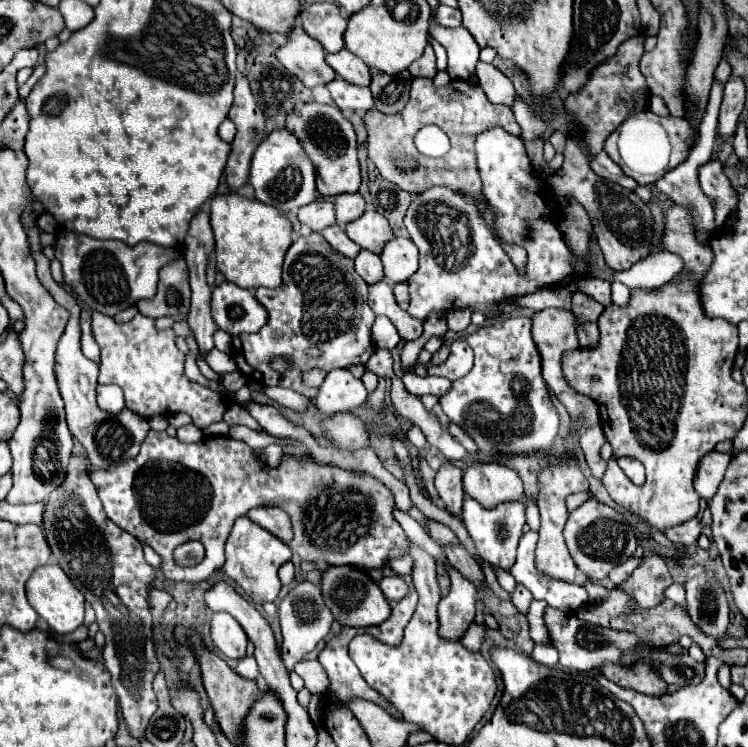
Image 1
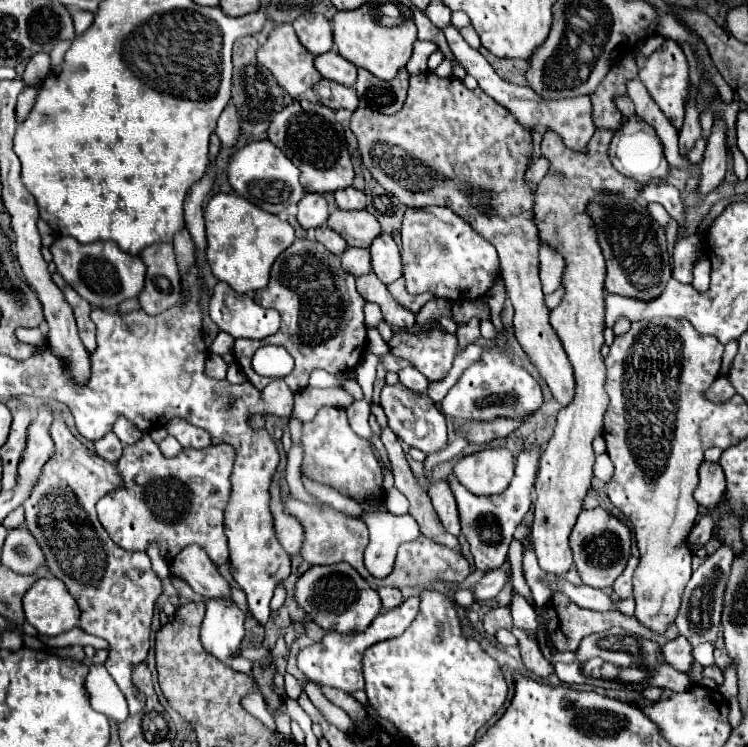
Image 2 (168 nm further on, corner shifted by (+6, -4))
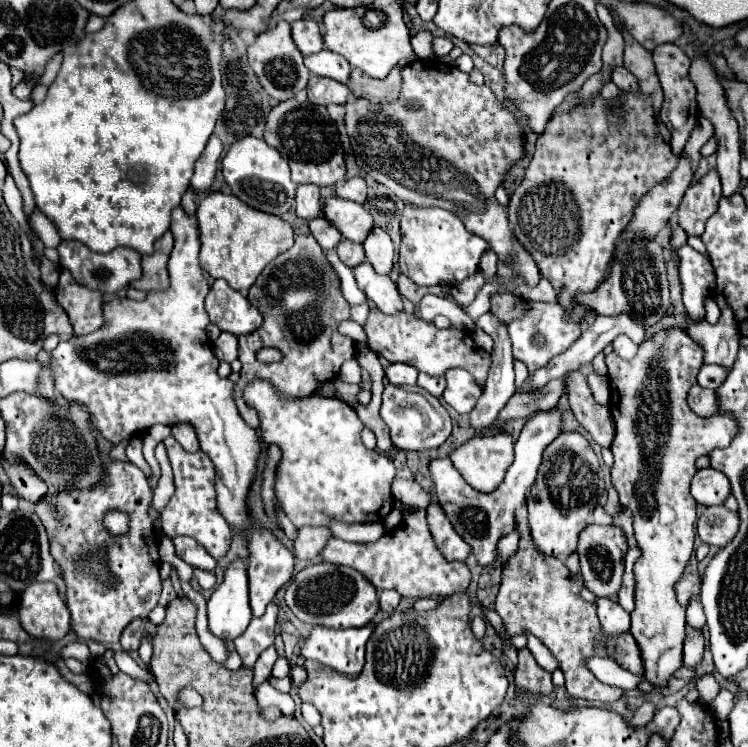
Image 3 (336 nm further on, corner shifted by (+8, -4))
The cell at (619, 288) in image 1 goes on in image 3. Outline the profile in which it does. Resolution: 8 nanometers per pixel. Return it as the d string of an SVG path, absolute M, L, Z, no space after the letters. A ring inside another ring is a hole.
M622 334L622 336L618 336L618 338L612 342L612 348L616 350L618 356L622 356L622 358L632 358L632 356L636 354L636 348L638 348L638 346L636 346L628 336Z

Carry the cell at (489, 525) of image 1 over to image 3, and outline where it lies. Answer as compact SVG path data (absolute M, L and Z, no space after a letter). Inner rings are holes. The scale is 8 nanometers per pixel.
M538 412L536 416L532 416L526 422L526 426L522 428L520 438L516 440L516 446L514 446L516 458L514 458L512 466L508 468L504 482L494 492L488 492L488 494L482 494L482 492L474 490L472 486L468 486L464 482L464 478L460 476L460 472L452 466L450 458L436 458L430 462L430 476L434 480L436 500L444 508L444 512L446 512L448 520L452 522L452 526L456 528L456 532L472 546L472 554L476 556L480 566L494 564L494 560L498 556L500 538L504 538L506 534L510 534L514 530L516 510L526 504L528 490L534 484L538 466L542 462L542 452L560 434L560 426L562 426L562 420L560 420L558 412Z

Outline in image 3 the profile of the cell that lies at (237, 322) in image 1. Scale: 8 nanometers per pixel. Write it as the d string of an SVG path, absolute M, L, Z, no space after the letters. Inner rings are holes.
M216 280L206 296L206 312L210 322L230 334L250 334L264 322L258 308L254 308L246 296L230 288L224 280Z

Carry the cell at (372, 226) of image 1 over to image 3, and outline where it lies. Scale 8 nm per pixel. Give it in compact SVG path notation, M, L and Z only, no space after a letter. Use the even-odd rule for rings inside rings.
M336 196L326 198L324 218L328 218L330 224L336 226L340 234L352 242L364 242L374 226L372 216L366 212L362 204L340 200Z

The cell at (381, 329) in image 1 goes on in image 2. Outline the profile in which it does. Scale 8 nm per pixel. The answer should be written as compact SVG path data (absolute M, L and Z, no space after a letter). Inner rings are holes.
M372 302L364 304L364 316L366 316L366 324L368 326L378 326L378 322L382 320L380 308L376 304L372 304Z

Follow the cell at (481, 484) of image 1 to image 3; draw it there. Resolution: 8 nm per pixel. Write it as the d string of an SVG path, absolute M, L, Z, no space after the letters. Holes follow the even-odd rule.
M502 432L496 436L478 436L468 440L466 444L462 444L460 448L456 448L450 454L450 460L454 464L454 468L462 474L462 478L476 490L480 492L492 492L500 486L500 482L506 476L508 466L514 460L514 440L510 434Z

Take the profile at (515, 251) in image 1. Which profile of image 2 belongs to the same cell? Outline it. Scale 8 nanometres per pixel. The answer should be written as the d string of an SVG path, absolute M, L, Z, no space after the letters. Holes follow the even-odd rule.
M432 72L410 76L408 98L400 112L394 116L384 116L370 108L356 108L350 128L358 138L358 150L364 166L386 192L396 196L408 208L448 206L496 248L500 256L500 276L516 310L514 336L532 364L544 376L554 398L562 406L568 406L576 388L574 372L554 328L548 322L550 312L544 306L544 294L538 278L538 230L530 214L534 206L534 192L524 182L528 158L532 156L532 132L526 132L526 128L522 128L522 124L518 124L518 120L514 120L506 108L502 108L492 96L486 96L486 92L480 88L468 90L462 80L454 76L438 78Z

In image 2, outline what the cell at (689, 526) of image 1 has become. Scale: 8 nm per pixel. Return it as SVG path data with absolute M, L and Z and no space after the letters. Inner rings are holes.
M706 514L706 516L702 516L698 522L696 522L696 526L692 528L692 532L690 532L690 544L692 546L696 546L696 544L706 544L712 536L714 536L714 528L716 528L716 524L714 524L714 520L712 520L712 516L710 514Z

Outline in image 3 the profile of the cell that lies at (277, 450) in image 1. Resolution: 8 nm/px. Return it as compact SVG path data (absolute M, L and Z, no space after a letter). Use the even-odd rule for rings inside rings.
M304 526L298 528L296 540L294 540L294 556L300 560L312 560L320 554L320 548L324 548L324 544L330 538L330 530L320 526L320 528L312 528L312 526Z

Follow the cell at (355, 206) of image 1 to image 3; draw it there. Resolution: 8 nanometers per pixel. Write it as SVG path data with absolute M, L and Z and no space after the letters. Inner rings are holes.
M362 176L348 178L336 186L336 196L362 204L366 200L366 182Z

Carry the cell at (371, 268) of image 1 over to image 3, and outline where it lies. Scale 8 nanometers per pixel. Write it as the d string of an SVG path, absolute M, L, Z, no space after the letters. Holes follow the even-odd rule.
M342 240L338 244L338 256L348 268L356 268L358 264L364 262L364 248L362 248L362 244L354 244L350 240Z

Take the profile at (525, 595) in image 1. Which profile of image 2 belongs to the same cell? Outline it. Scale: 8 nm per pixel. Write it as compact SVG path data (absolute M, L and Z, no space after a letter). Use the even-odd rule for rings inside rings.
M512 628L512 634L518 638L518 648L520 648L520 656L522 656L526 670L530 670L532 674L536 674L540 678L548 678L550 674L554 674L552 662L548 662L542 656L540 646L536 644L536 640L532 636L528 636L526 632L520 632L520 628Z

